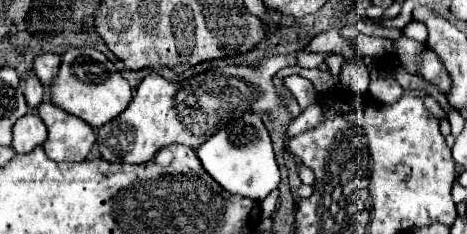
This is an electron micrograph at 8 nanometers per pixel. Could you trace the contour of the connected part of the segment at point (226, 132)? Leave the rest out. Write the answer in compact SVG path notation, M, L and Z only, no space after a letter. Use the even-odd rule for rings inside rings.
M245 113L241 119L231 121L219 133L209 137L197 149L197 157L203 169L231 195L249 197L261 203L281 183L281 175L279 175L269 133L261 117L257 117L257 113Z

